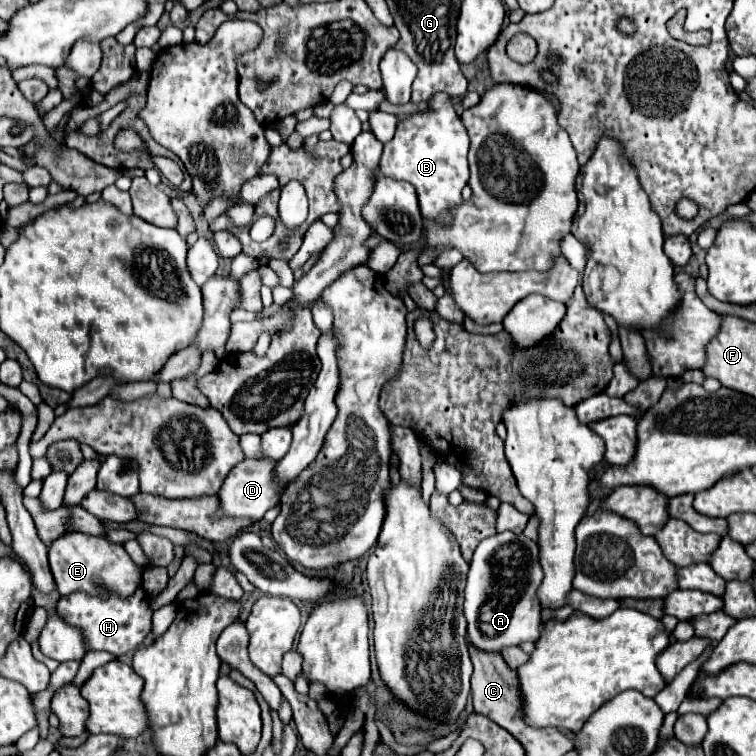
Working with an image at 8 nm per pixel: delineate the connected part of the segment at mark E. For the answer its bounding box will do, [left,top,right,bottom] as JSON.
[49,532,141,598]

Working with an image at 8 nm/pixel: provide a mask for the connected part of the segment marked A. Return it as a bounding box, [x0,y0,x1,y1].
[465,532,543,654]

